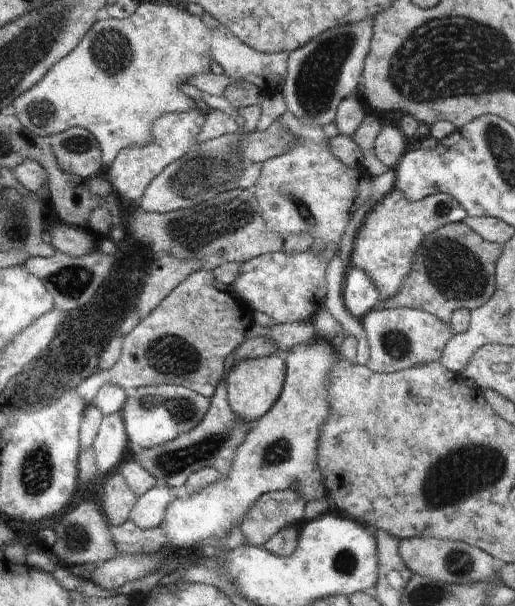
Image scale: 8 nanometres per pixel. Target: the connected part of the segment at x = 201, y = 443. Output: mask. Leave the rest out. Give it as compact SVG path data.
M224 380L219 383L211 399L211 406L202 423L190 433L181 435L174 441L152 449L140 449L128 442L134 461L137 461L152 477L161 479L169 487L182 487L187 479L201 469L214 468L222 479L231 474L231 467L238 449L251 432L249 423L235 414L229 406L227 385Z

